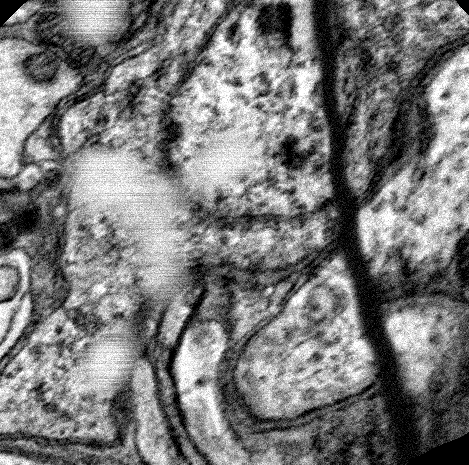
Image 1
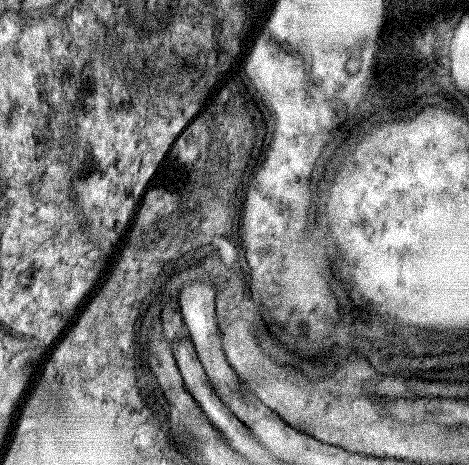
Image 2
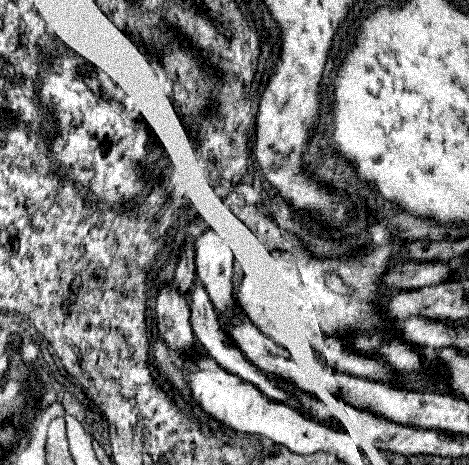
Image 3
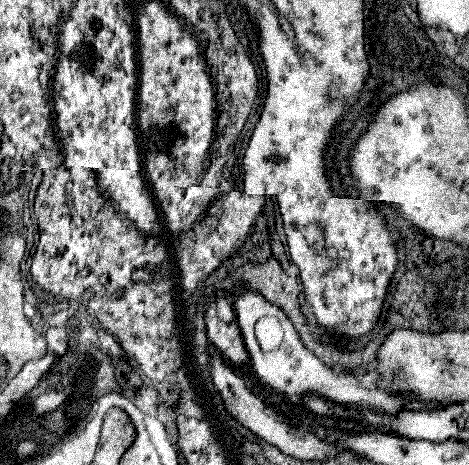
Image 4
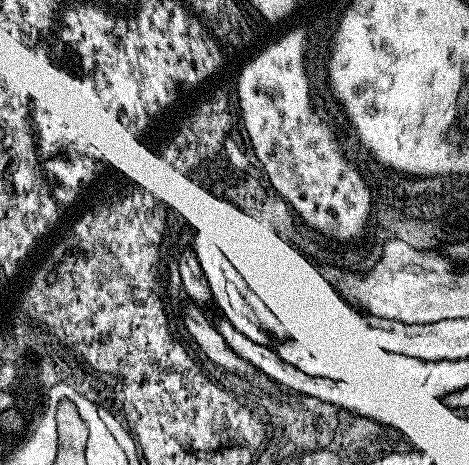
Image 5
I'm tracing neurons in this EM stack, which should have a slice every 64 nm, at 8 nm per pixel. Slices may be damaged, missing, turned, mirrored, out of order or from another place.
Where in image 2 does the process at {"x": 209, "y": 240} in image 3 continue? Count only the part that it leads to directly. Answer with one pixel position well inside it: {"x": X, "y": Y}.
{"x": 198, "y": 309}

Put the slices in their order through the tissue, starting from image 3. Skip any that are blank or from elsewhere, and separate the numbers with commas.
3, 2, 5, 4, 1

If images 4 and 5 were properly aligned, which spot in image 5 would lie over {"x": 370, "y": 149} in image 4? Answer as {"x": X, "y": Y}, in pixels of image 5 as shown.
{"x": 362, "y": 63}

